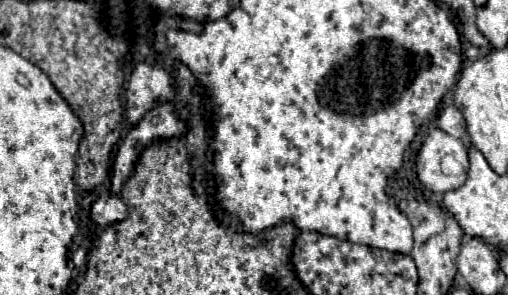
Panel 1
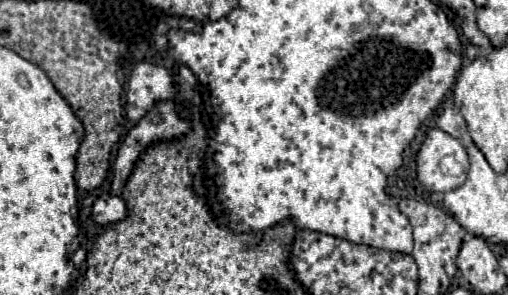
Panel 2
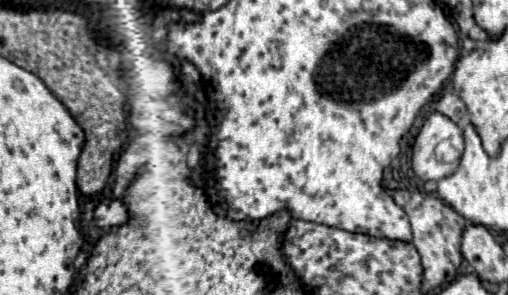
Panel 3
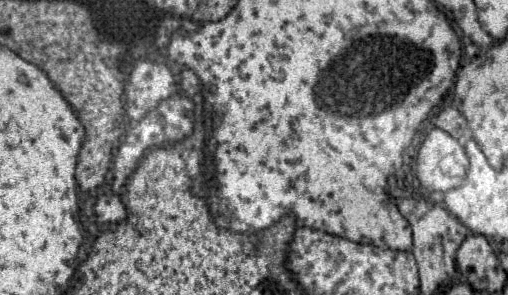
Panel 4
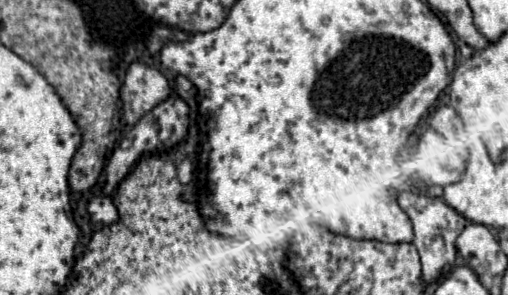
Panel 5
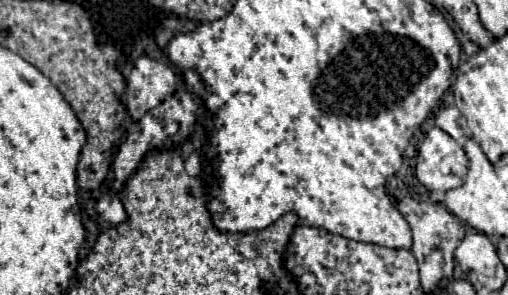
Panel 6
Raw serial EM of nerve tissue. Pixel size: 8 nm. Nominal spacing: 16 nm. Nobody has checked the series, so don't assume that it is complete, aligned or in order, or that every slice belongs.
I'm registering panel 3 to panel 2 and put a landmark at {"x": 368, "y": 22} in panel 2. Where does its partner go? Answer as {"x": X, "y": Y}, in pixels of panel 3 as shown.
{"x": 363, "y": 8}

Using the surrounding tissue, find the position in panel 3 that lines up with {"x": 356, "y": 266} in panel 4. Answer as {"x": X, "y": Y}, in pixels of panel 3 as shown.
{"x": 350, "y": 253}

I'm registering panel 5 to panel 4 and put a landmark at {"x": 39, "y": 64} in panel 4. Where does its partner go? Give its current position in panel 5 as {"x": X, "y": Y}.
{"x": 34, "y": 62}

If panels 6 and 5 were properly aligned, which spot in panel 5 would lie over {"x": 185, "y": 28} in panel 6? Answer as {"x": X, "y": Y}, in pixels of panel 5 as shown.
{"x": 176, "y": 38}

